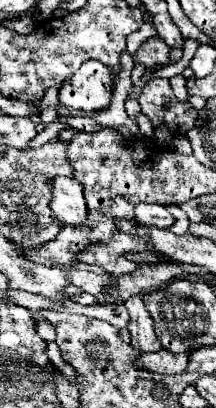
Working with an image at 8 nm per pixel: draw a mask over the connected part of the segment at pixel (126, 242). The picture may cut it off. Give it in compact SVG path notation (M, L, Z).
M119 232L108 243L96 243L96 245L88 245L88 249L82 249L76 255L76 261L86 263L86 265L100 265L110 275L122 275L122 273L128 273L128 271L134 271L134 269L140 267L140 265L128 261L124 257L124 253L127 252L123 250L123 248L129 249L143 246L144 244L140 240L142 239L137 237L132 239L130 235Z

